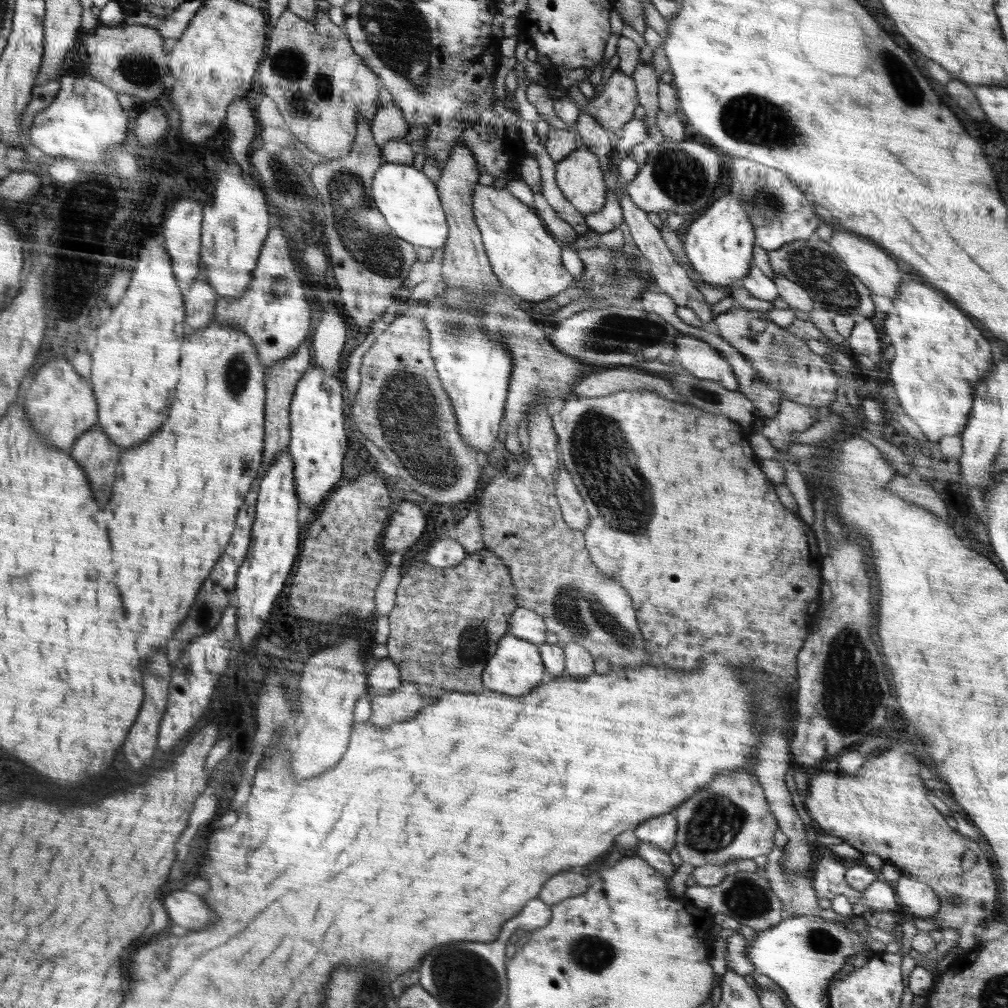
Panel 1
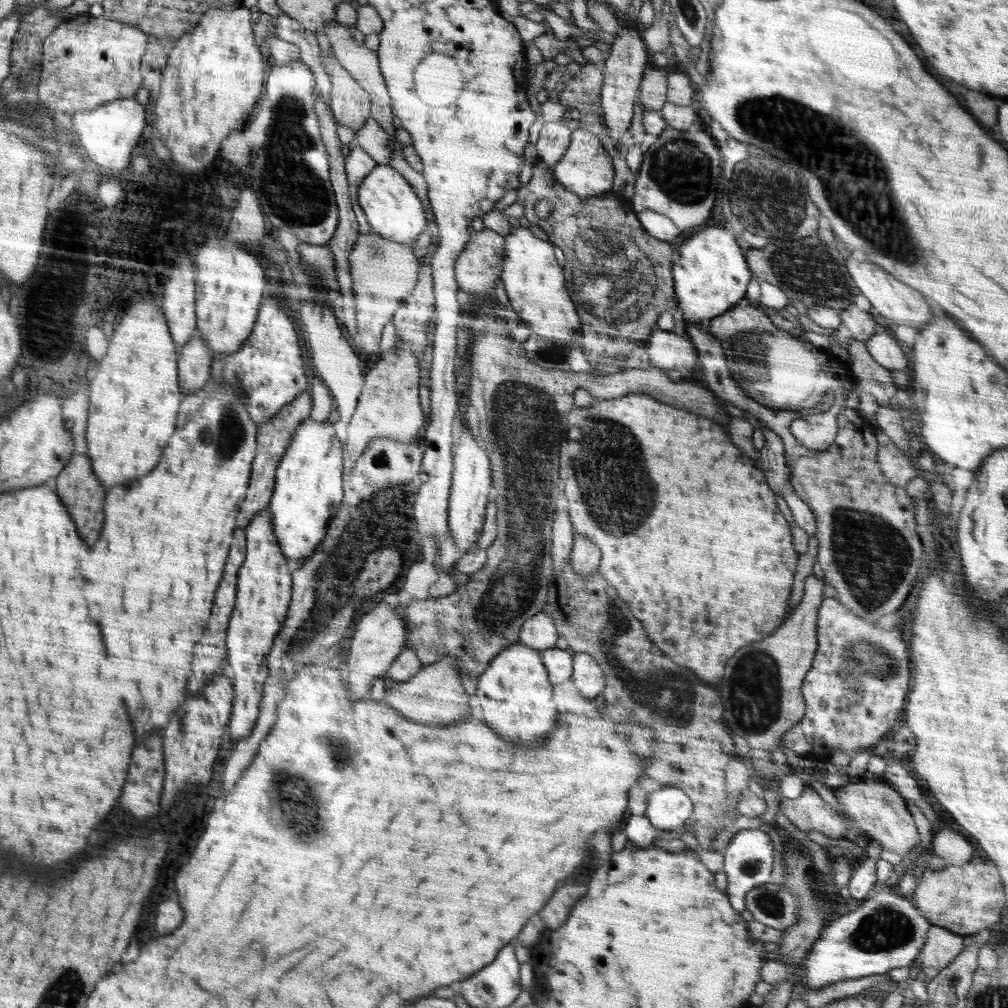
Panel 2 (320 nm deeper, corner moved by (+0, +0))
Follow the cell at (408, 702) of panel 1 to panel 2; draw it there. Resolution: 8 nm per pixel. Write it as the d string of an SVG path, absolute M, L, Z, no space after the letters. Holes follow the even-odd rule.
M444 657L433 662L432 665L423 666L420 672L407 682L390 683L386 693L390 696L385 702L392 706L396 712L426 724L454 724L460 722L470 710L474 710L474 701L464 692L460 683L460 673L454 657Z

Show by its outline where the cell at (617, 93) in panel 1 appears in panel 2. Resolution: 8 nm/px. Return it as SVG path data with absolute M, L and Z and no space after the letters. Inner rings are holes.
M652 68L643 73L639 86L639 98L648 111L659 111L667 103L667 78L669 73L665 69Z

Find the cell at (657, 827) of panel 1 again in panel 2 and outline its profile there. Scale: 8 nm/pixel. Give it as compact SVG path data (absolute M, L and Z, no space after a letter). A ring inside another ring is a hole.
M665 786L650 794L645 816L660 833L681 831L691 823L693 802L677 786Z

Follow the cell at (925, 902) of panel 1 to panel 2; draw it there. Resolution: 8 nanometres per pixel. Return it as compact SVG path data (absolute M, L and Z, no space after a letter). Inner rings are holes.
M975 856L960 866L946 865L941 870L926 869L914 890L913 903L932 925L959 935L972 935L988 929L1002 914L1002 882L997 866L990 859Z

